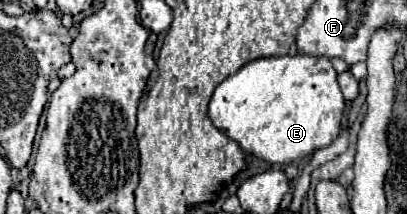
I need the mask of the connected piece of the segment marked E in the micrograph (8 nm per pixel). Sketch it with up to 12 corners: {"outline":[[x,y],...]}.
{"outline":[[327,57],[255,59],[209,117],[277,165],[331,145],[345,99]]}

